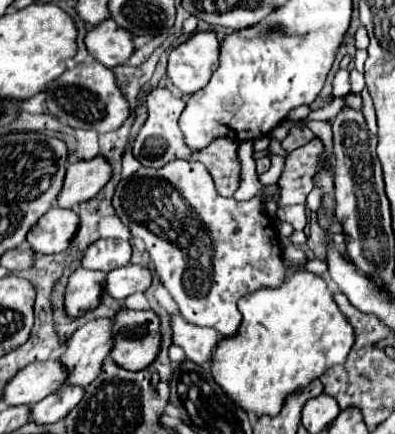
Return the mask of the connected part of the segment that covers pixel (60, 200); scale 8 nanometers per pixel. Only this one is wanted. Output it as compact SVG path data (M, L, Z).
M101 155L71 163L65 175L63 191L57 197L57 205L73 209L83 201L93 199L93 195L97 195L109 183L111 175L113 169L109 161Z

